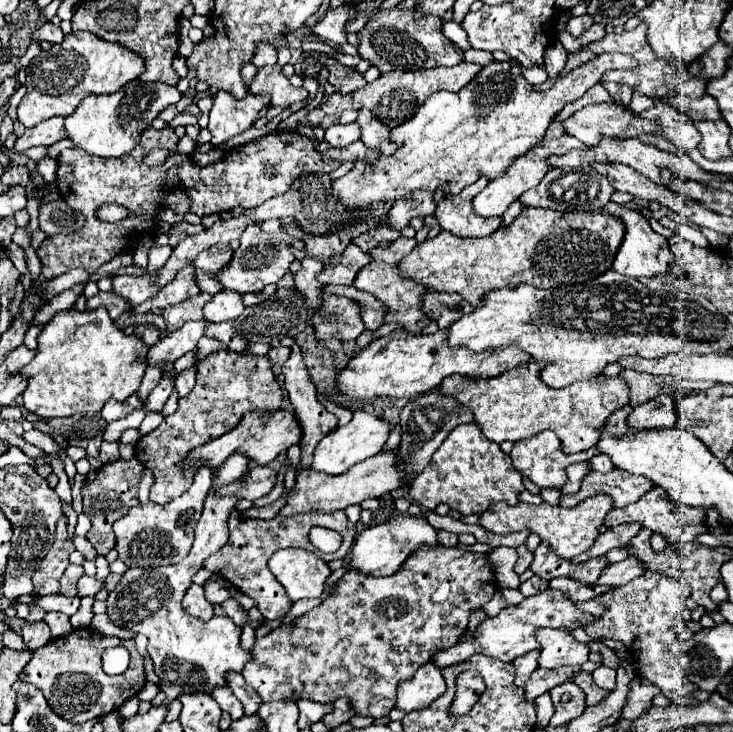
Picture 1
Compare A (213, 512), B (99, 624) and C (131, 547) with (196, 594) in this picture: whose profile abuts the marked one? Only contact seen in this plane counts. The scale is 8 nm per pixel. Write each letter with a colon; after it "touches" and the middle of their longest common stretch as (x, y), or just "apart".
A: touches (188, 612)
B: apart
C: apart

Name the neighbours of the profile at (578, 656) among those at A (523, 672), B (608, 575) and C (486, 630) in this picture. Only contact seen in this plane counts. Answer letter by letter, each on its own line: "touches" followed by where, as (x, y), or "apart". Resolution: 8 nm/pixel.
A: touches (537, 657)
B: apart
C: touches (545, 626)

